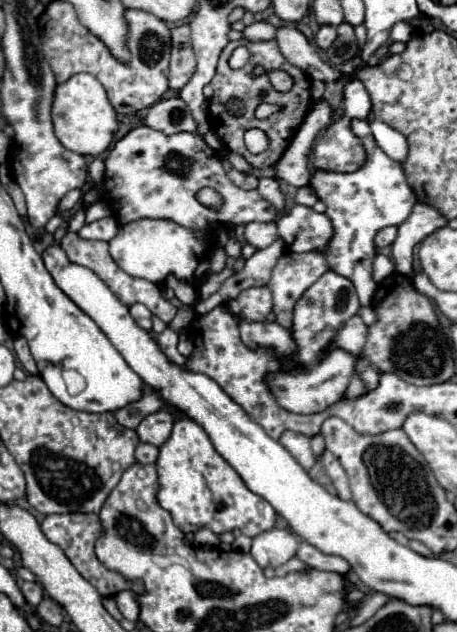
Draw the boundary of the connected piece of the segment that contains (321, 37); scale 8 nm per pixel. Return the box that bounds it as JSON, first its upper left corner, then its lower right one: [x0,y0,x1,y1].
[315,26,337,50]

